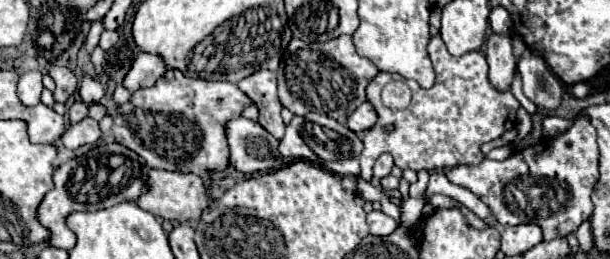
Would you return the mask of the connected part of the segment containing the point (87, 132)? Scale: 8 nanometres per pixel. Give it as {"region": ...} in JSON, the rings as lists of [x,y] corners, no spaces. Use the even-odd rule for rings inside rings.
{"region":[[[85,117],[83,121],[79,121],[75,125],[69,125],[65,129],[65,133],[61,135],[61,145],[67,147],[67,149],[77,149],[81,145],[95,143],[101,137],[103,137],[103,133],[99,131],[99,123],[95,119]]]}

